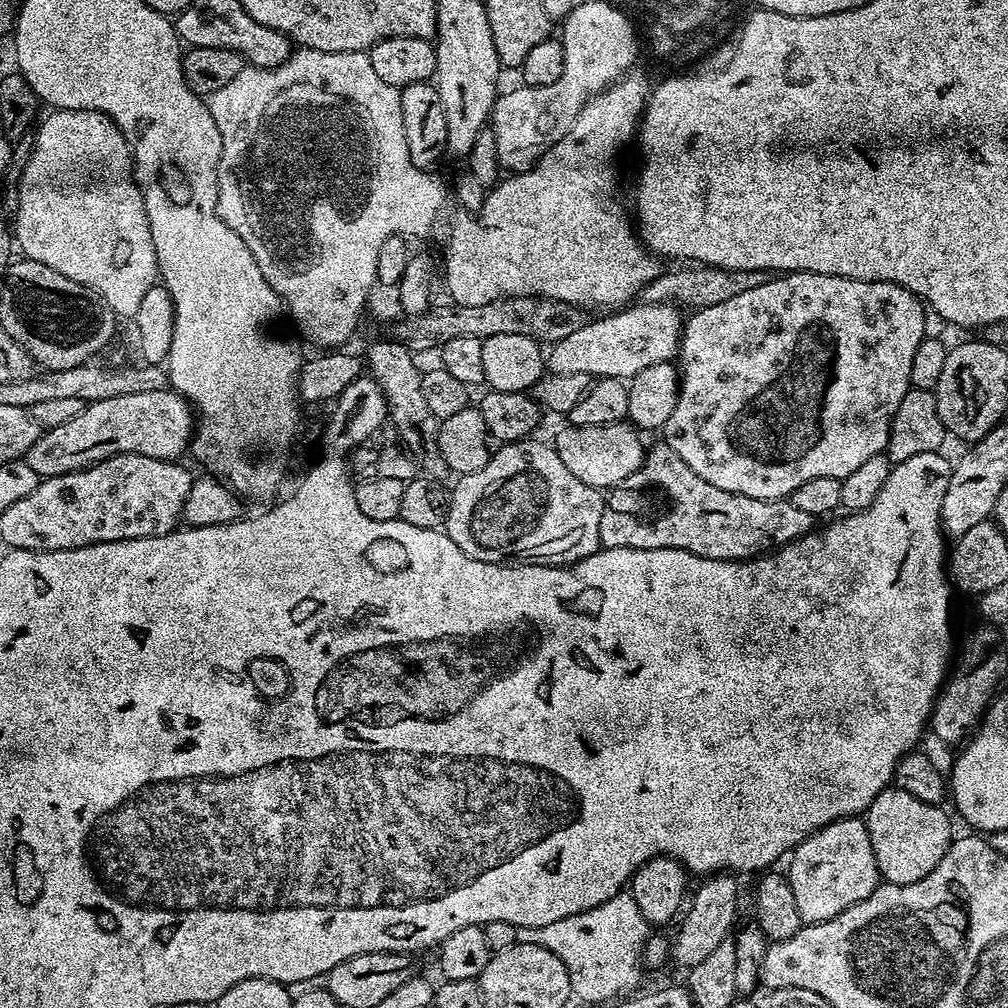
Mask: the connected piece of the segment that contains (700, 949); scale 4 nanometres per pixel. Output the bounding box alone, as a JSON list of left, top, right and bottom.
[670,874,740,970]

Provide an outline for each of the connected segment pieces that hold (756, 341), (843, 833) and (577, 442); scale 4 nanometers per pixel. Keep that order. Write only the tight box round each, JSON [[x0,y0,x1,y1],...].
[[663,272,926,500],[786,816,882,925],[554,423,646,490]]

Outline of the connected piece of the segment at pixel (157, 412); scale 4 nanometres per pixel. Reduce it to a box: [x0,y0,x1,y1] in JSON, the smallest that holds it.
[26,386,193,478]

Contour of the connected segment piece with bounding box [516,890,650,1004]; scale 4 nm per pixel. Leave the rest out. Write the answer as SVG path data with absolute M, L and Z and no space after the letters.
M622 890L614 898L602 902L602 906L594 906L594 910L570 914L570 918L550 922L550 926L518 928L516 942L542 946L550 950L554 958L562 958L570 974L573 997L588 1004L604 1004L635 989L632 987L640 980L643 948L649 935L650 925L642 910L638 910L638 902L634 902L632 895Z

